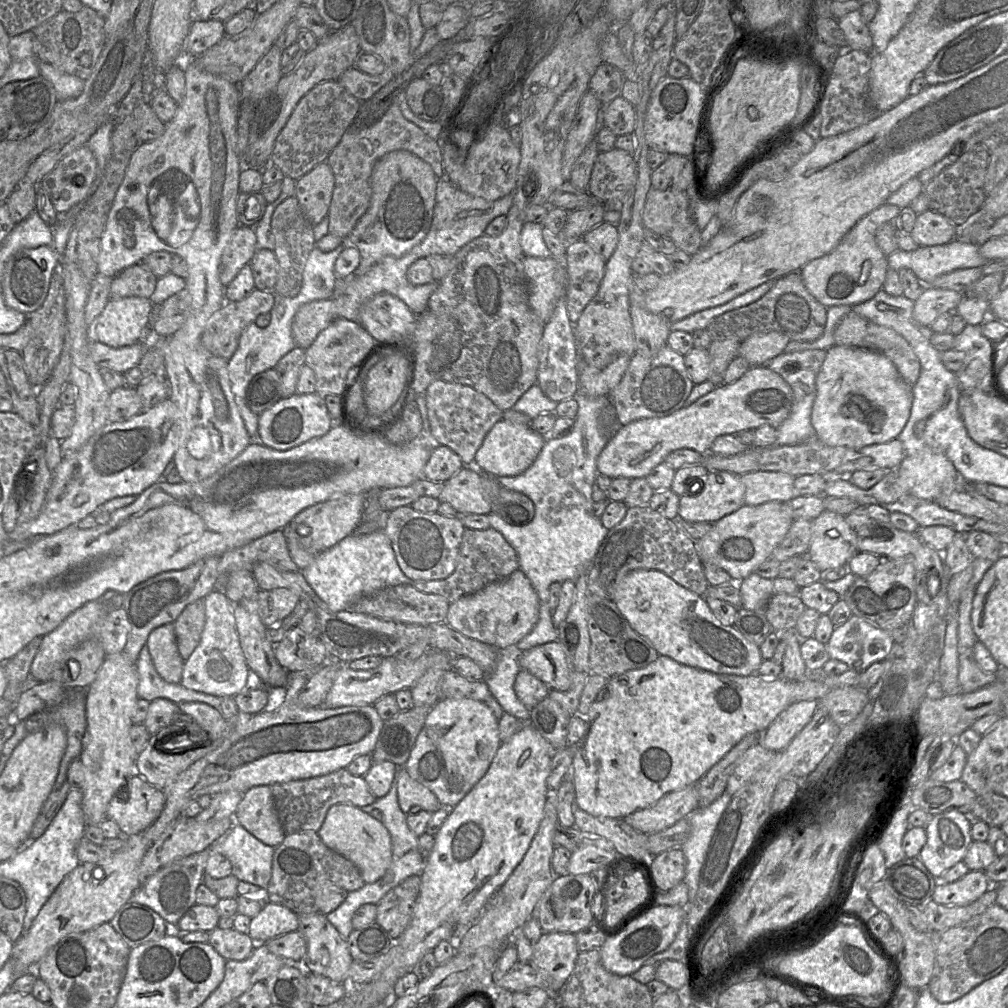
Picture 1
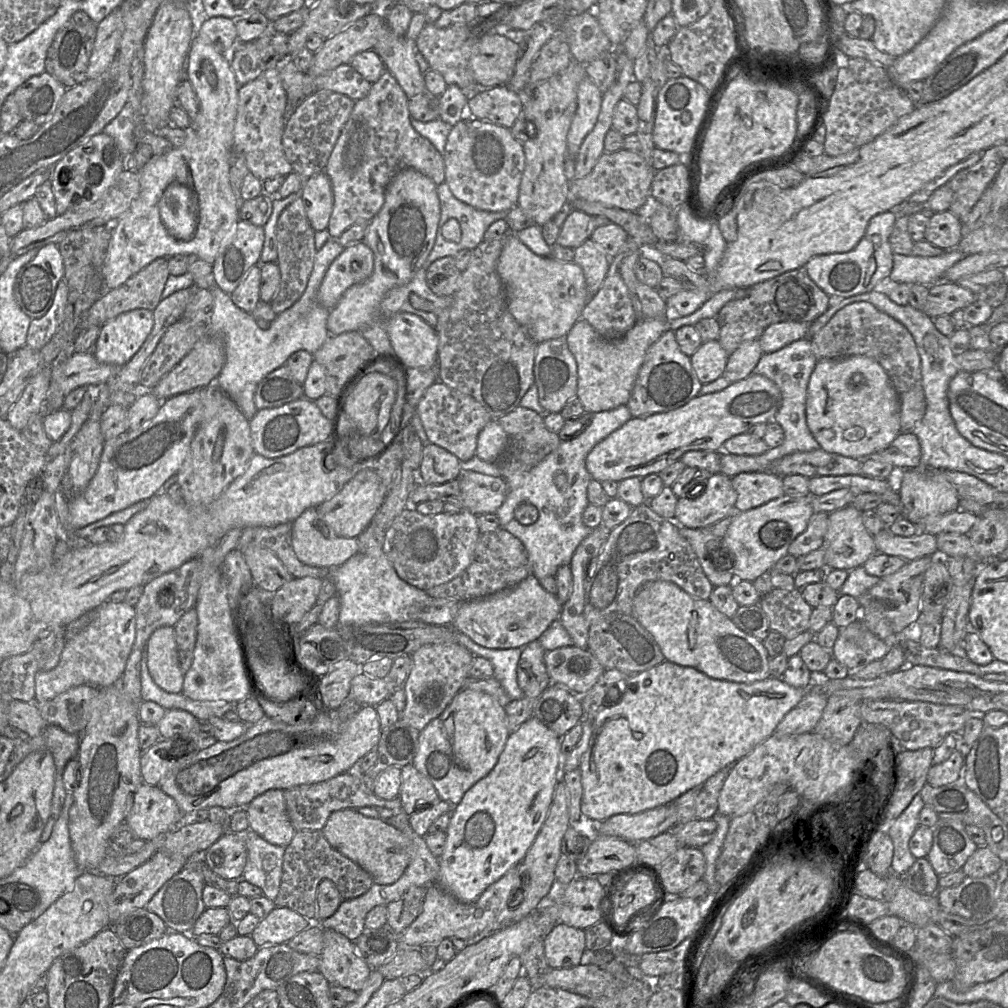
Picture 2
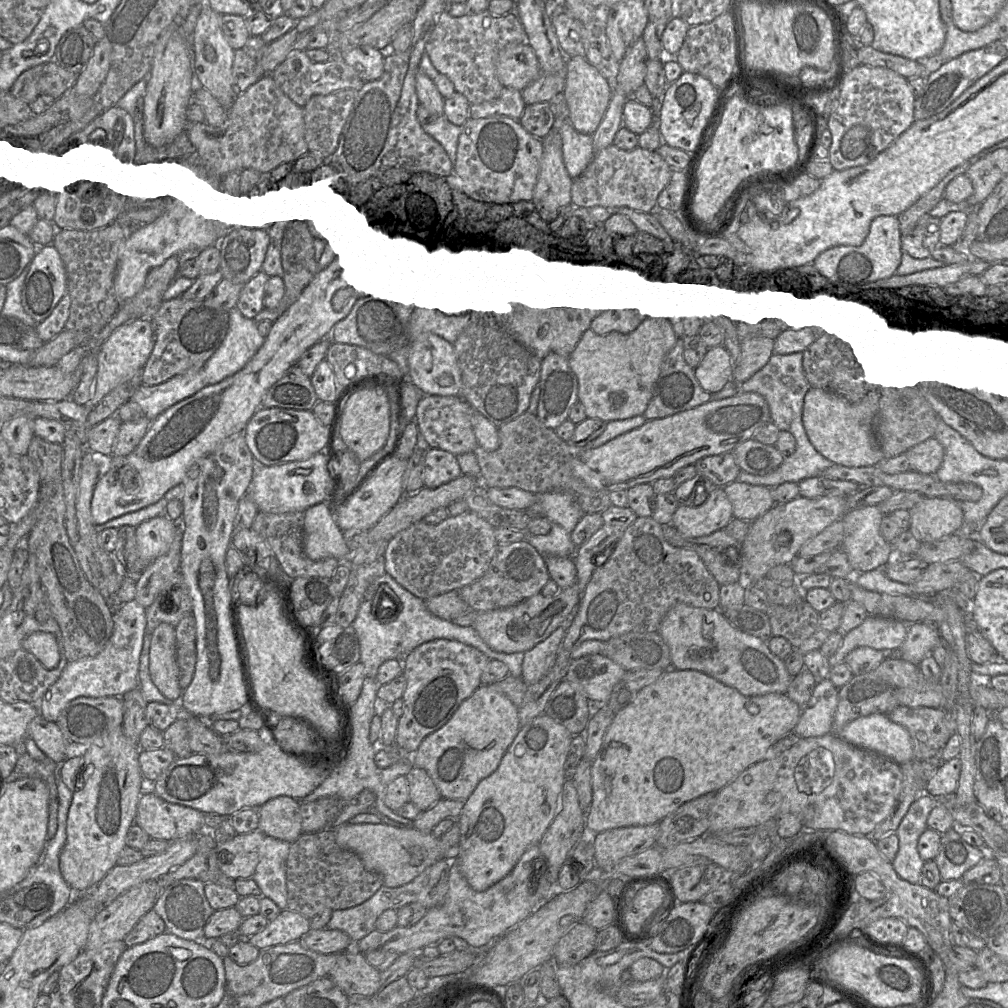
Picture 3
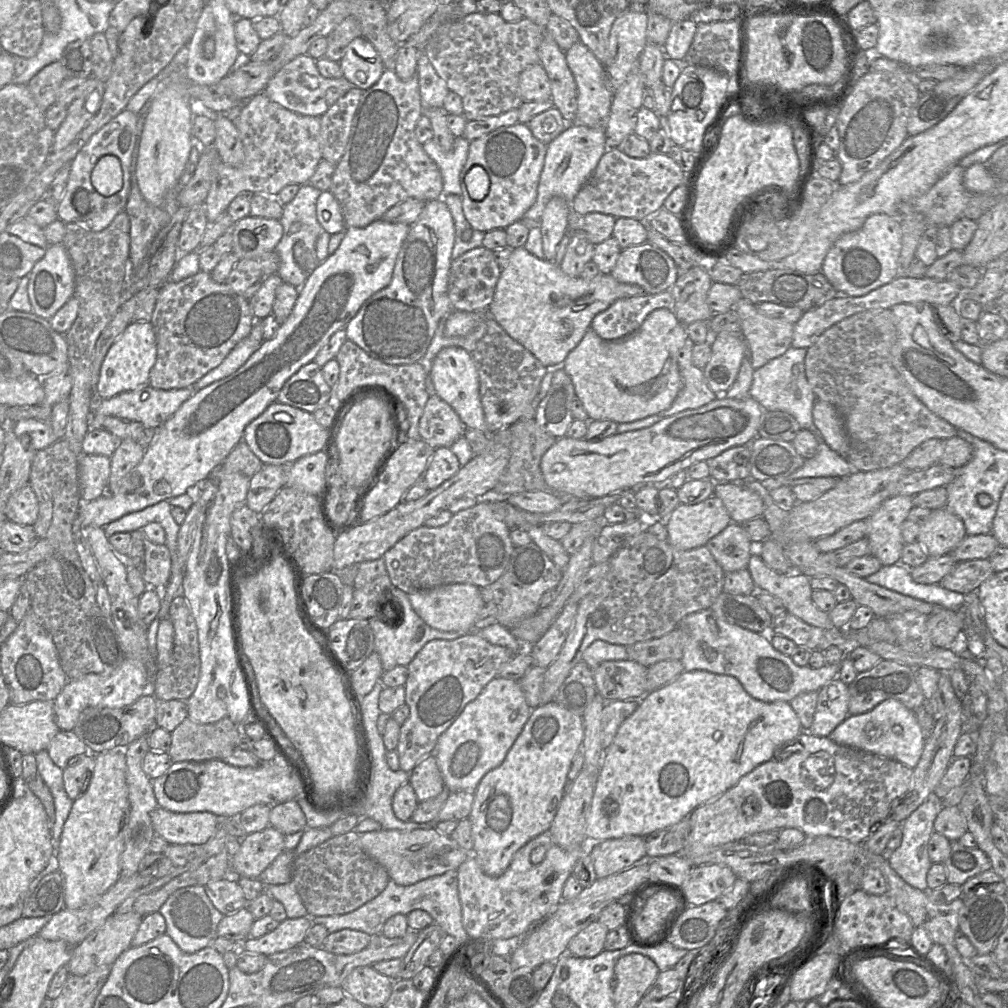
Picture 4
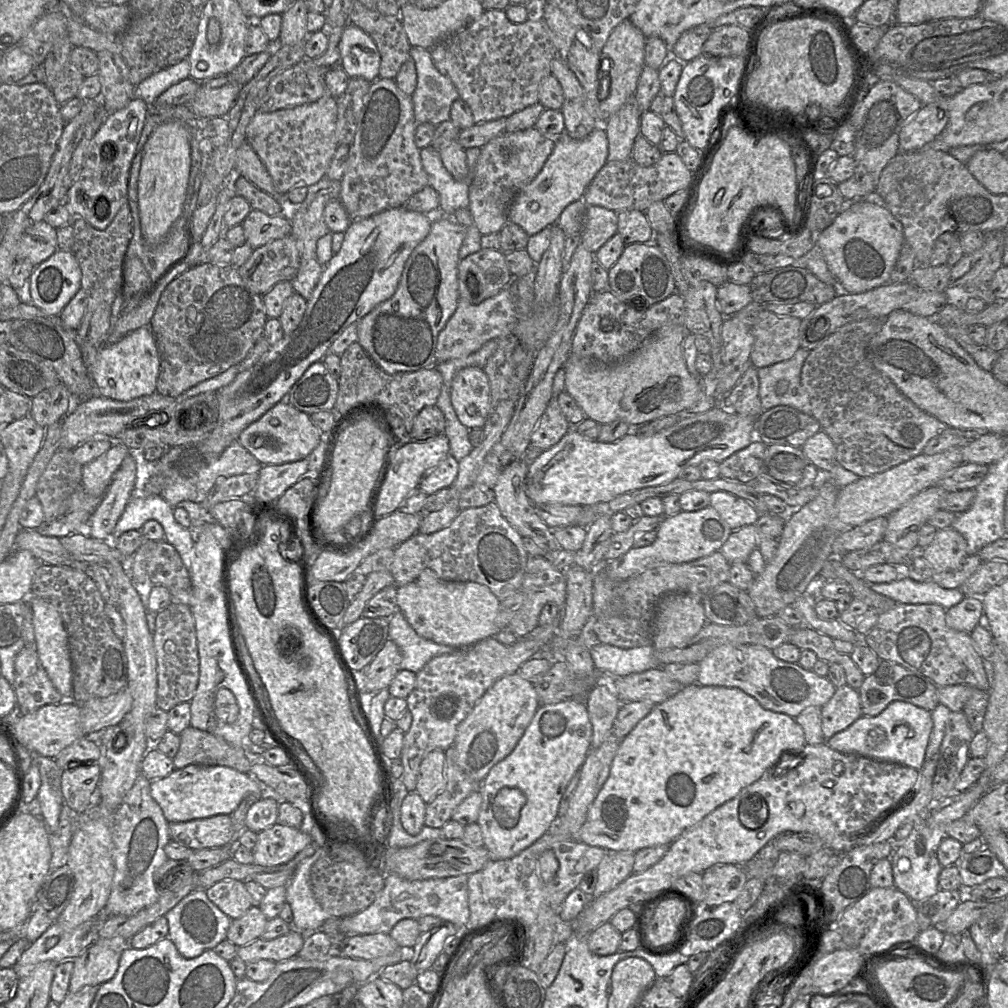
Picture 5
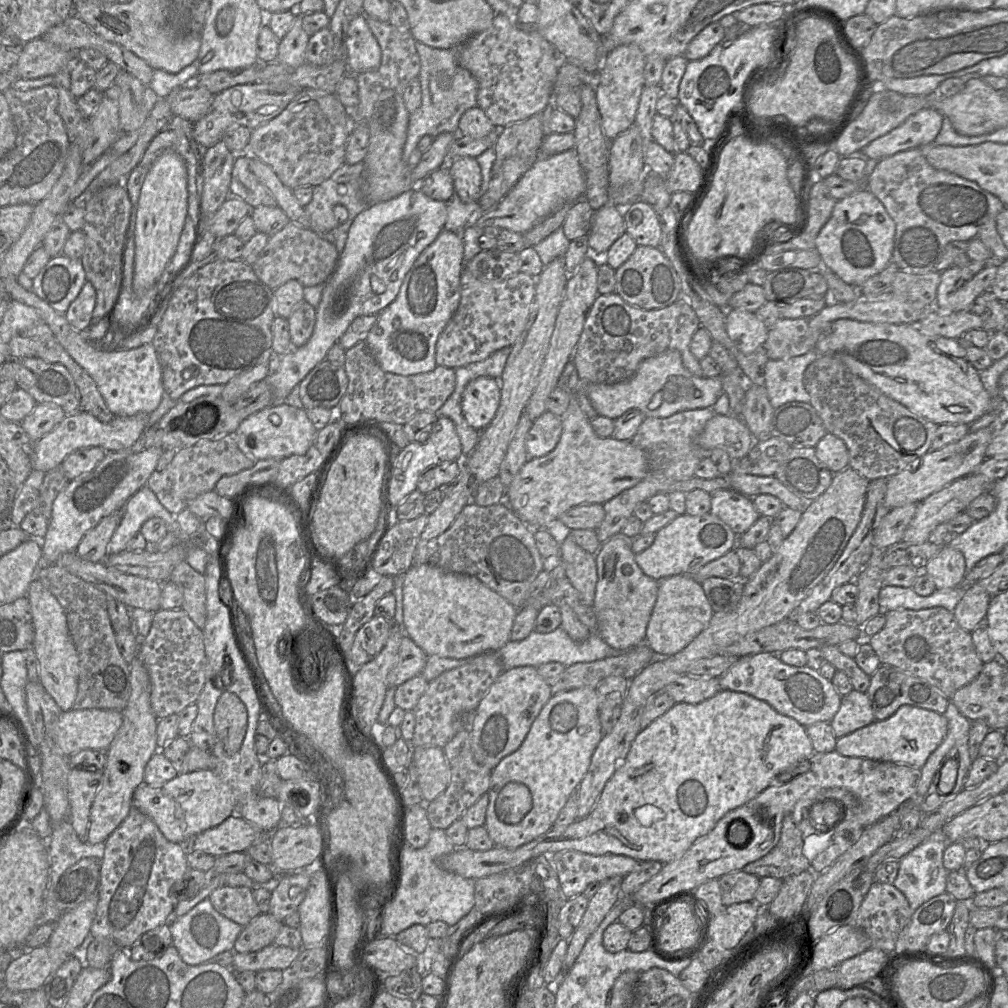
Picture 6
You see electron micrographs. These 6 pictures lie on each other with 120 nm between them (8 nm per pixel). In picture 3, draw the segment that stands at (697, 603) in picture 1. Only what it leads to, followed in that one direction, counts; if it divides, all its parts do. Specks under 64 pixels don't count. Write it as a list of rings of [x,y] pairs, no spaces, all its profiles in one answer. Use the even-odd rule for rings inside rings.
[[[683,603],[677,604],[668,611],[662,620],[658,633],[669,647],[672,668],[703,672],[721,683],[735,688],[745,696],[767,693],[786,694],[793,678],[787,671],[783,660],[770,651],[767,642],[733,626],[726,619],[721,609],[706,609]]]

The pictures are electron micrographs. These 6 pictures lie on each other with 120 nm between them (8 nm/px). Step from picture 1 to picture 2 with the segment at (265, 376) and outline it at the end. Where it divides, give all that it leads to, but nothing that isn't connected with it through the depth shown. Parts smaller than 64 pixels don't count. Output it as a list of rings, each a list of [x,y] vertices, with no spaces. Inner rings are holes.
[[[283,365],[268,375],[258,384],[254,393],[254,404],[257,410],[275,408],[289,402],[304,398],[303,385],[291,375]]]

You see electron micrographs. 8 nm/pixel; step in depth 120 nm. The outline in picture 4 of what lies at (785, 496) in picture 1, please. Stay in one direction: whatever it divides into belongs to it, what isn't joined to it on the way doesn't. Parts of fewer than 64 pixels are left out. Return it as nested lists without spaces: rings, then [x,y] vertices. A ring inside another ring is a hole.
[[[716,483],[714,496],[723,502],[734,523],[742,525],[763,516],[764,502],[761,496],[744,485]]]

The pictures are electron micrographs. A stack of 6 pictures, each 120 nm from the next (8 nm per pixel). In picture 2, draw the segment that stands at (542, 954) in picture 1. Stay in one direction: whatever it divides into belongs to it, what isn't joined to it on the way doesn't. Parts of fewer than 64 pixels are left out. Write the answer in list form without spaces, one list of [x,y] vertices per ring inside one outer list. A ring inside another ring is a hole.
[[[556,924],[543,940],[547,964],[553,969],[567,969],[582,962],[586,949],[584,930]]]

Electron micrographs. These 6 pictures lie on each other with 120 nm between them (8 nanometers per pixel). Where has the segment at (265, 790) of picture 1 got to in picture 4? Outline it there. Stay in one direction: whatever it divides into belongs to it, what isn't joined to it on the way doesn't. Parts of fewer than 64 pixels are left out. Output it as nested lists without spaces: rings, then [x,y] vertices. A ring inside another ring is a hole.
[[[297,800],[270,805],[269,824],[287,835],[306,829],[306,817]]]

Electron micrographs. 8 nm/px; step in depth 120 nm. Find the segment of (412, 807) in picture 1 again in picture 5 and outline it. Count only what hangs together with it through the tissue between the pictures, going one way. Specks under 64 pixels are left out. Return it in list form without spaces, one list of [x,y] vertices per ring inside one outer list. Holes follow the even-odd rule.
[[[433,750],[429,752],[420,765],[420,773],[416,785],[416,792],[423,801],[432,802],[446,785],[445,752]]]

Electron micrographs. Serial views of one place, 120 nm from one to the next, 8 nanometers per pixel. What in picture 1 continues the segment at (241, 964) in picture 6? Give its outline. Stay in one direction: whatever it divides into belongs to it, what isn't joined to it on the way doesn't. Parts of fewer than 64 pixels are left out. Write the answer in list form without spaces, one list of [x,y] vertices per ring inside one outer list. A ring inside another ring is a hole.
[[[266,902],[262,910],[251,919],[249,936],[255,943],[265,943],[275,937],[295,932],[299,928],[298,915],[285,906]]]

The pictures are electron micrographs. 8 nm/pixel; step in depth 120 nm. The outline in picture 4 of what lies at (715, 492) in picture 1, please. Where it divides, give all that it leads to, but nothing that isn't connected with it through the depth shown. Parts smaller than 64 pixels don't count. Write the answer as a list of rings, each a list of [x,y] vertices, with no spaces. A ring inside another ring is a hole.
[[[714,495],[695,505],[680,503],[665,521],[668,543],[678,550],[705,546],[732,522],[723,502]]]

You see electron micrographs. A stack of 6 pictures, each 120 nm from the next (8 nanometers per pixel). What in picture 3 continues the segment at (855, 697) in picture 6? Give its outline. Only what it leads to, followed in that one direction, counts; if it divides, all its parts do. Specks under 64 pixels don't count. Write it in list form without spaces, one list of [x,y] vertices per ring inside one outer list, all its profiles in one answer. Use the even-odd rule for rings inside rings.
[[[828,678],[818,681],[808,704],[801,709],[793,733],[804,738],[832,733],[838,689]]]

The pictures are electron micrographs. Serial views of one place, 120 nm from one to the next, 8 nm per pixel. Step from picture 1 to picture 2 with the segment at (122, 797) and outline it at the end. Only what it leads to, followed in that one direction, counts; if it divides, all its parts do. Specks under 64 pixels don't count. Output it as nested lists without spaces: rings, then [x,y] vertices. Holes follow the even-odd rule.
[[[141,783],[133,797],[125,822],[144,841],[171,832],[184,822],[178,803],[157,785]]]

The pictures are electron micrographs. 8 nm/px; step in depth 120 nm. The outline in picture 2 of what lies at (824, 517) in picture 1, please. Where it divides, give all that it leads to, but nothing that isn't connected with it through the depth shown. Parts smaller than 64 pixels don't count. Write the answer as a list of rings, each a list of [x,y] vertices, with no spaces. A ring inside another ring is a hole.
[[[850,505],[828,515],[828,528],[821,547],[828,570],[848,573],[878,553],[873,536],[863,523],[863,513]]]

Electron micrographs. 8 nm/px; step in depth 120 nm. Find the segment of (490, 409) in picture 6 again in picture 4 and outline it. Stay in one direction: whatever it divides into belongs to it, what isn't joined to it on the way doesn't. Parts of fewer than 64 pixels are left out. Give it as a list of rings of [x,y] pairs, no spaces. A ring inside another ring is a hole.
[[[460,347],[443,348],[433,360],[429,379],[435,388],[436,395],[455,410],[467,428],[490,433],[480,398],[478,371],[468,351]]]

